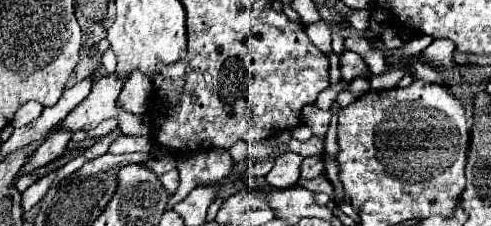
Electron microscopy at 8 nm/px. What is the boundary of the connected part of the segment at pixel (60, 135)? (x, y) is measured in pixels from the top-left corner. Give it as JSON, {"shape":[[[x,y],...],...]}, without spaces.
{"shape":[[[56,130],[54,134],[50,134],[50,136],[42,142],[42,146],[34,152],[32,160],[20,170],[20,174],[30,174],[30,170],[40,168],[40,166],[46,166],[48,162],[56,160],[56,158],[66,150],[66,146],[68,146],[68,142],[70,142],[70,136],[72,136],[70,130]]]}

